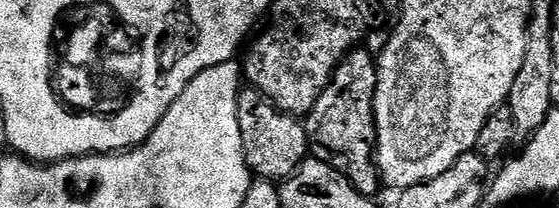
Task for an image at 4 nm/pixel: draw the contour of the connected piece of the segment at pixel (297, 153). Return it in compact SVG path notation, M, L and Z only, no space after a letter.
M251 88L241 89L238 96L238 128L242 132L244 159L257 179L279 184L309 157L303 121L295 114L279 110L262 92Z

